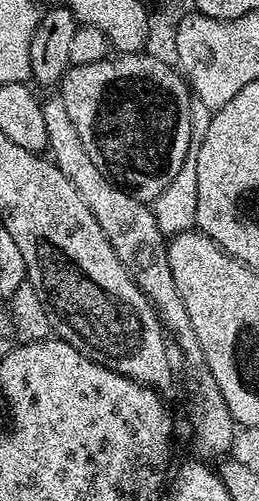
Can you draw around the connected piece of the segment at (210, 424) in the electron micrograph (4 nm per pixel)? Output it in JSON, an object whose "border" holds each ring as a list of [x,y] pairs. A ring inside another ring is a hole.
{"border":[[[44,95],[41,103],[47,135],[46,151],[51,163],[57,166],[57,170],[61,170],[61,174],[65,174],[65,178],[69,178],[69,182],[73,182],[77,194],[81,194],[85,206],[89,206],[93,218],[97,220],[97,226],[101,226],[105,232],[105,238],[109,240],[109,246],[117,254],[121,266],[125,266],[135,285],[147,295],[174,347],[176,344],[183,355],[183,378],[187,382],[187,396],[190,400],[187,412],[191,415],[191,428],[196,438],[211,452],[230,453],[237,425],[229,414],[229,406],[225,406],[217,378],[213,378],[205,362],[201,342],[197,342],[197,334],[193,334],[193,322],[189,322],[185,302],[181,302],[181,294],[177,294],[177,282],[173,282],[173,270],[169,270],[167,240],[157,226],[154,211],[127,189],[120,188],[108,176],[101,174],[101,170],[97,170],[93,158],[89,158],[89,150],[85,150],[85,142],[81,142],[73,121],[69,119],[69,110],[65,110],[62,95]]]}

